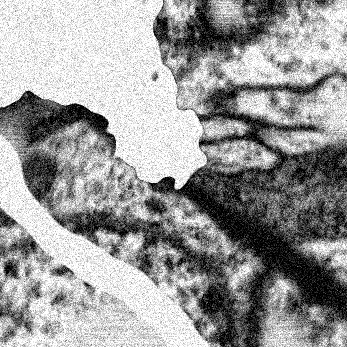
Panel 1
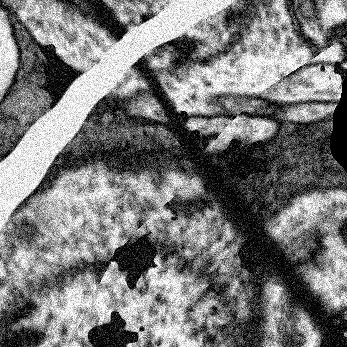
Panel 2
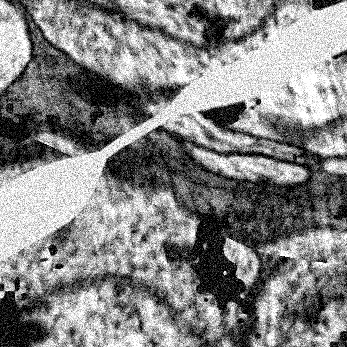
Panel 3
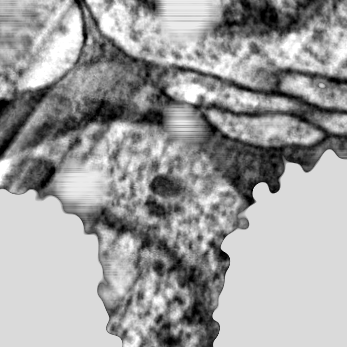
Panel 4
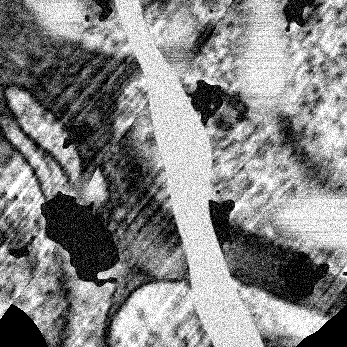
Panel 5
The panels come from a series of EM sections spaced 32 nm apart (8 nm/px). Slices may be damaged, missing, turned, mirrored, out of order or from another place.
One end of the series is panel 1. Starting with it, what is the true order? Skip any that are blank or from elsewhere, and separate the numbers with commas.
1, 4, 5, 2, 3

